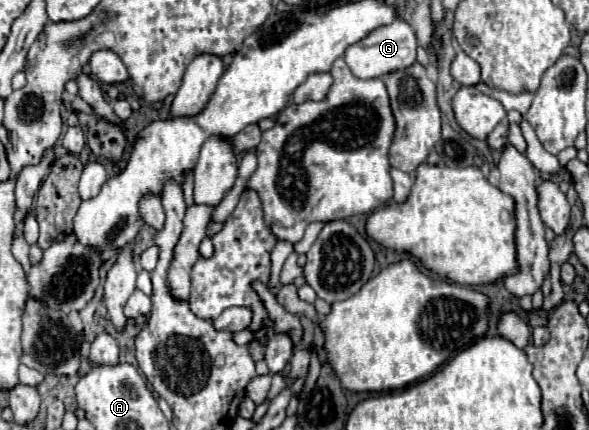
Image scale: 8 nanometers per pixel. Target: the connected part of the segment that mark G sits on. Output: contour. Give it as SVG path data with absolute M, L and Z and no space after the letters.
M396 19L390 25L378 27L376 31L372 31L362 41L350 45L344 53L344 61L350 67L350 71L360 79L384 77L390 71L406 69L416 61L416 35L414 35L414 29L402 19Z

